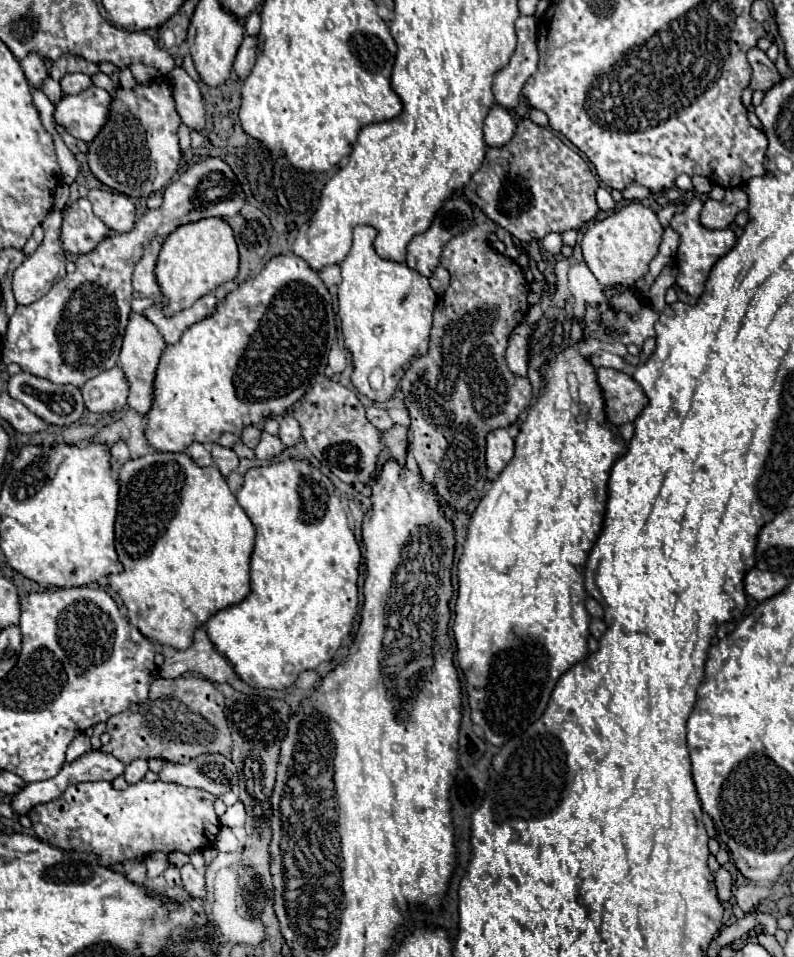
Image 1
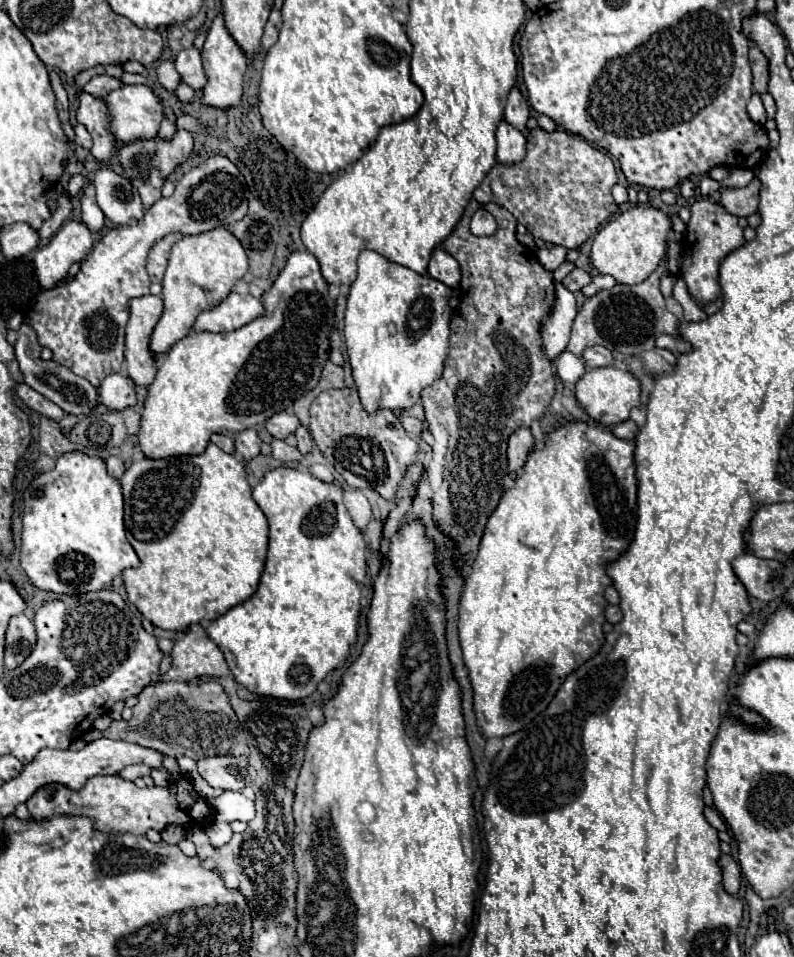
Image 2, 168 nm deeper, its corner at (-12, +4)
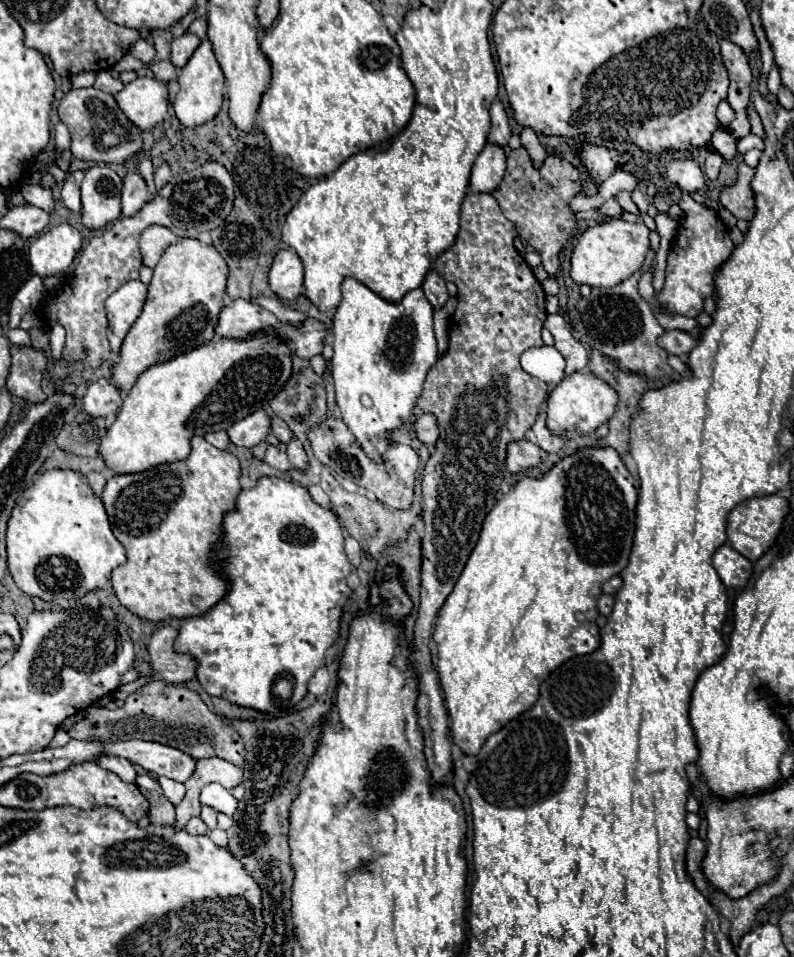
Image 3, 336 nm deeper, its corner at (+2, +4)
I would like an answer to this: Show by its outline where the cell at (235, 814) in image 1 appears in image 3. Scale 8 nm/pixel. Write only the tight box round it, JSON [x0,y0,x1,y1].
[200,784,238,816]

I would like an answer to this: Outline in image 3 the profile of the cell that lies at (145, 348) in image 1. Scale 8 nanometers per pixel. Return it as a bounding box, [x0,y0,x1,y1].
[106,280,146,354]

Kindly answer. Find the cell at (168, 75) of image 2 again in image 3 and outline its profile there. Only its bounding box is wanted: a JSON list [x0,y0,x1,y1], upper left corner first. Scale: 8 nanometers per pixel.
[130,40,156,64]

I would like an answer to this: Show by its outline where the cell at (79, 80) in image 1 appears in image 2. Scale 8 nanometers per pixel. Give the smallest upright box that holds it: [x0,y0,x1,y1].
[84,76,122,96]

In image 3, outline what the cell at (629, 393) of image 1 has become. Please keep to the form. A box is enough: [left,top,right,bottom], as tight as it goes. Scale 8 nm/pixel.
[546,372,618,434]

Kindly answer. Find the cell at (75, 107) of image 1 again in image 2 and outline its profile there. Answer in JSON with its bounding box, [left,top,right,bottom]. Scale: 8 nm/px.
[104,84,164,142]

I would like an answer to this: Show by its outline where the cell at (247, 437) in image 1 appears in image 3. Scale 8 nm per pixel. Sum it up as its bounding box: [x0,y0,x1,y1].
[270,414,294,444]

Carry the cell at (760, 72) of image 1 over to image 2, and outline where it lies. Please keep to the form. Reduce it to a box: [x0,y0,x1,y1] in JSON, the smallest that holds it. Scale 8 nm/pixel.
[748,44,768,94]

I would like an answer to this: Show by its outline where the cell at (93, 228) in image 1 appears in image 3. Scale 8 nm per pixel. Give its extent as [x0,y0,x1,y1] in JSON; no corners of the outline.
[62,170,84,212]

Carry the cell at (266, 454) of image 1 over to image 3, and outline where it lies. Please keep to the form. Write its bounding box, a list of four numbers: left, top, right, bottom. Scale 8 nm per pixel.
[264,446,292,470]

